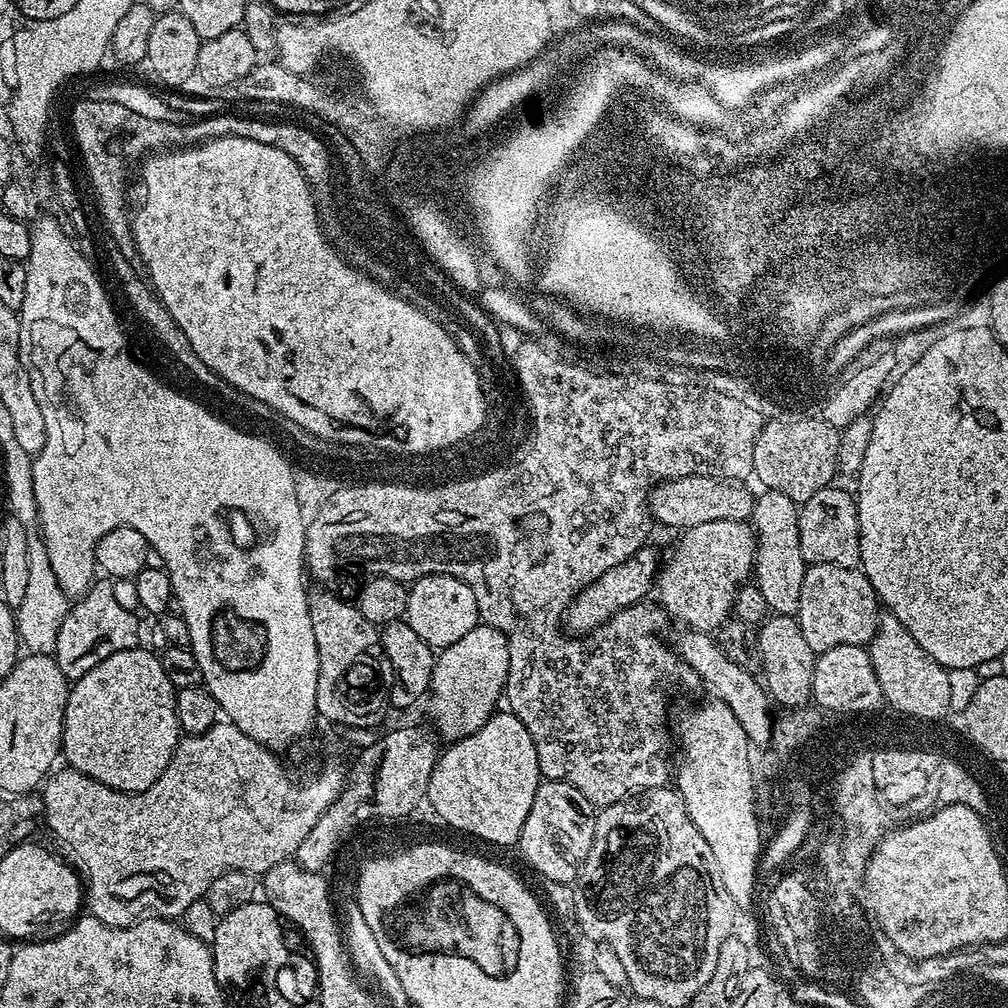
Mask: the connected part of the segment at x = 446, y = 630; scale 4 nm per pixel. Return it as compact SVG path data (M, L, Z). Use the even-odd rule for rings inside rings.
M427 576L413 580L408 590L406 623L433 650L449 648L451 644L458 642L458 638L466 638L466 634L470 634L470 630L481 623L474 590L470 590L466 582L453 576Z

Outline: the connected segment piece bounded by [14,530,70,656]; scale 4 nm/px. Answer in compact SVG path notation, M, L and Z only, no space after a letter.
M39 531L27 533L28 553L30 554L30 579L26 586L26 595L22 598L22 606L14 609L16 632L20 643L31 655L51 656L58 646L58 630L62 627L62 618L66 618L70 607L70 598L64 593L54 566L46 554L46 546Z

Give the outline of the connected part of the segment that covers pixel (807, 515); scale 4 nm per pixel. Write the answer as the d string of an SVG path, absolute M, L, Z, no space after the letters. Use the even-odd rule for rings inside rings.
M829 486L818 490L798 508L798 546L805 565L833 564L847 568L860 568L860 523L856 497L844 488Z

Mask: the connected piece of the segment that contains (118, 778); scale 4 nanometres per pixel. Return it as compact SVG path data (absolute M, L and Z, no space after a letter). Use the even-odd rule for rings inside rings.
M144 646L130 650L118 650L110 658L102 658L82 678L78 678L68 689L66 714L64 715L64 742L62 756L67 767L78 770L108 788L119 792L141 792L170 766L170 758L182 739L178 714L176 713L177 689L166 678L164 661L159 655L147 652Z

